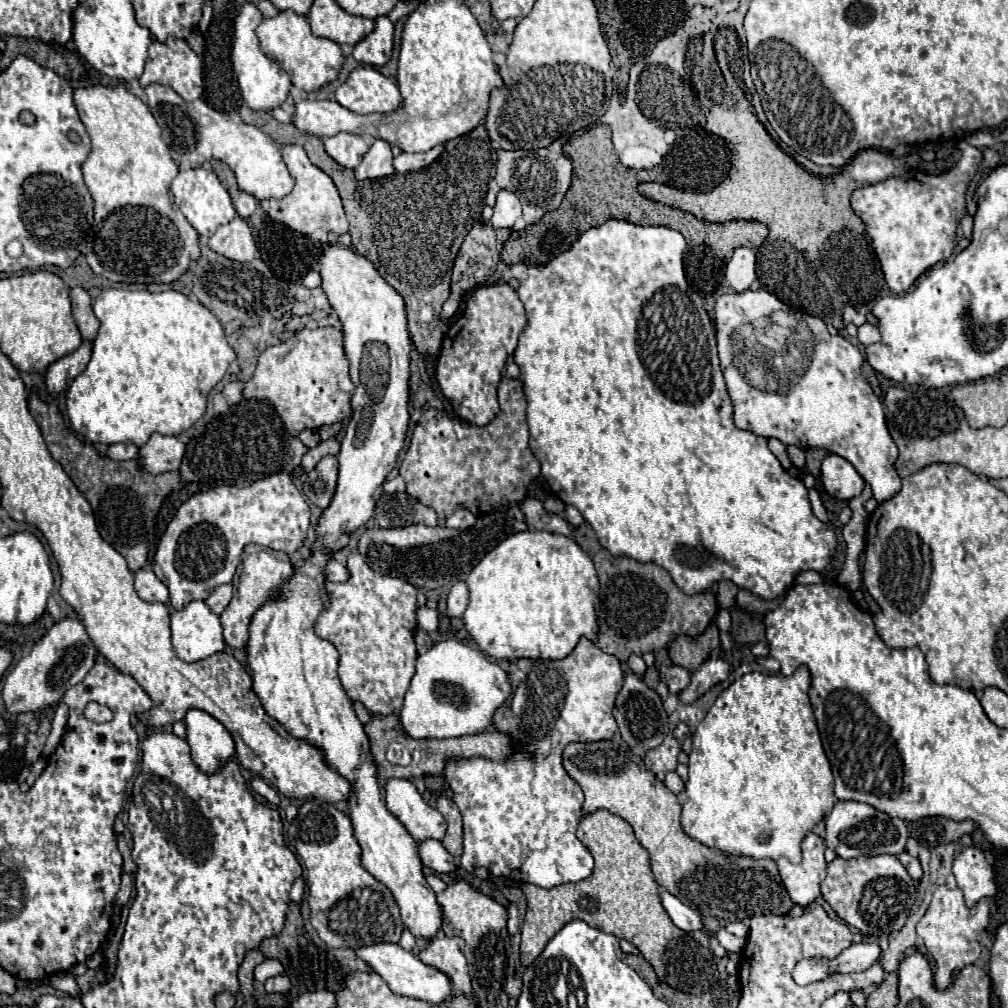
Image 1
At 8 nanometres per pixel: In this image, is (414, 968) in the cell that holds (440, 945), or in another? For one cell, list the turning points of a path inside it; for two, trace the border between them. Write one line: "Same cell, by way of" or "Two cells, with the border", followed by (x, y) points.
Two cells, with the border (418, 956), (425, 964), (433, 966), (433, 968), (437, 968), (437, 970), (444, 972), (449, 977), (454, 993)

